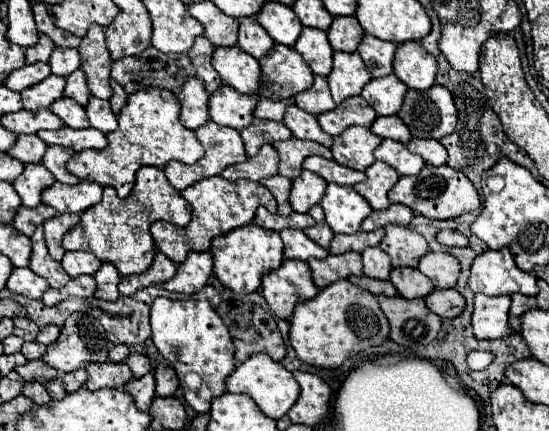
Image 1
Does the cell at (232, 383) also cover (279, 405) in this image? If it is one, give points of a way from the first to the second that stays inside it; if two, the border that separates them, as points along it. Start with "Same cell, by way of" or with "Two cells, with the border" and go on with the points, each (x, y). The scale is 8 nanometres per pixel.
Same cell, by way of (267, 400)

